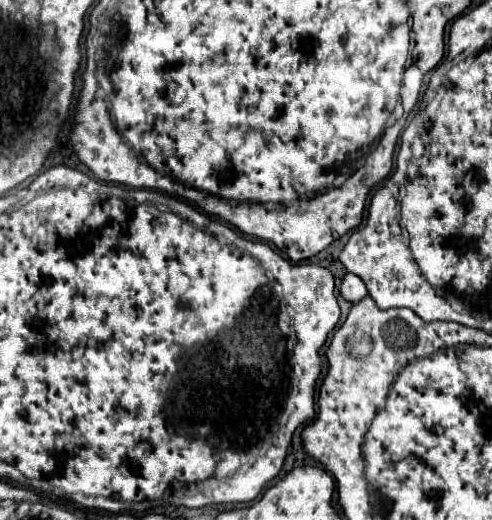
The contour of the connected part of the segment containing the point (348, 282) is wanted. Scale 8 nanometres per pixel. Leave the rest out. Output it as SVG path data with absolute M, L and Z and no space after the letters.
M345 274L343 278L343 284L341 284L341 296L351 302L351 304L357 304L361 302L365 296L367 296L367 286L363 284L363 280L355 274Z

